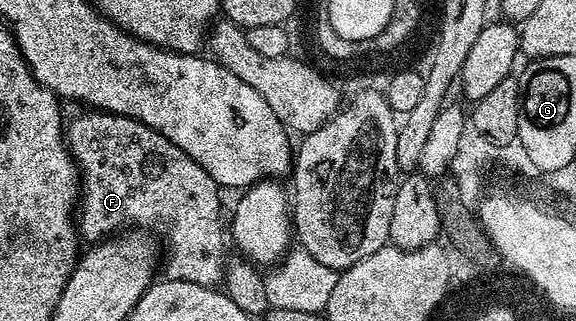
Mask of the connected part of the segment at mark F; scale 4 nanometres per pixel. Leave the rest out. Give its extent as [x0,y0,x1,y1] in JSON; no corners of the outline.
[65,110,228,288]

